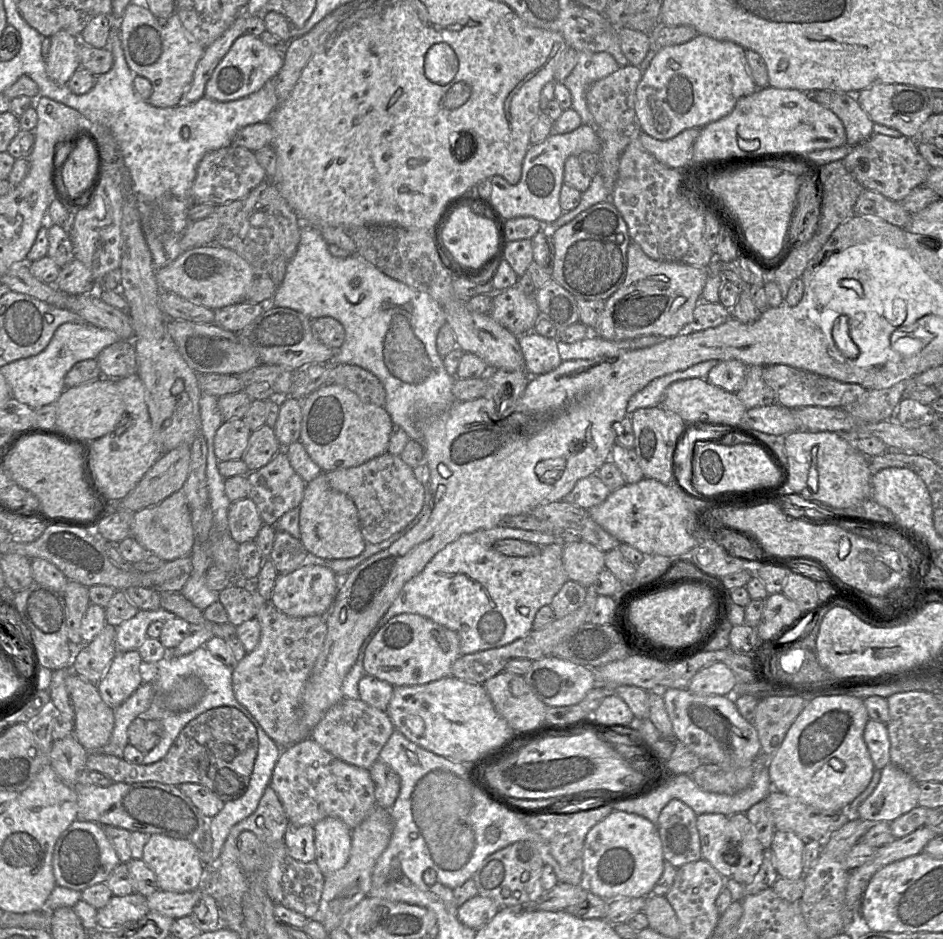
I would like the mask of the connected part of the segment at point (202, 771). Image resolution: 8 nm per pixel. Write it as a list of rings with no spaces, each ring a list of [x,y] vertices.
[[[218,707],[188,723],[167,755],[156,763],[137,765],[116,756],[89,752],[85,768],[87,772],[95,771],[105,774],[113,782],[154,781],[175,786],[183,783],[197,783],[206,786],[226,803],[245,794],[257,757],[258,745],[256,728],[242,712],[233,707]]]

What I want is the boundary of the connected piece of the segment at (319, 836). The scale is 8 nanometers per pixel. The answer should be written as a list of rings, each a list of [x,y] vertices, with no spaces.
[[[327,817],[314,826],[316,859],[324,876],[343,868],[350,856],[351,831],[340,819]]]

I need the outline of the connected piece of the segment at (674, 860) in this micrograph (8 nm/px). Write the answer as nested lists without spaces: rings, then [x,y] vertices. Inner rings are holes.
[[[679,799],[670,800],[660,812],[657,830],[663,857],[675,868],[702,859],[696,813]]]

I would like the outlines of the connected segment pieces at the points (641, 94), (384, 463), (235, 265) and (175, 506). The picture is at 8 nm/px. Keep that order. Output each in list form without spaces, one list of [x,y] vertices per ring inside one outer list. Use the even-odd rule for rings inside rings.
[[[697,34],[688,42],[656,48],[649,67],[636,89],[635,112],[639,129],[658,140],[668,140],[685,129],[703,128],[732,112],[737,101],[753,94],[757,86],[750,74],[746,50],[731,41],[720,41]]]
[[[389,452],[357,467],[326,472],[326,477],[334,490],[344,493],[354,502],[358,510],[361,532],[367,543],[378,544],[400,532],[415,519],[424,505],[426,486],[416,479],[413,468],[407,465],[401,457]]]
[[[215,242],[188,249],[167,266],[155,271],[156,281],[162,290],[175,293],[212,310],[245,302],[245,295],[255,277],[253,268],[247,260]]]
[[[183,491],[175,492],[159,504],[135,512],[131,536],[148,552],[155,554],[164,562],[191,556],[195,534],[190,509]]]

